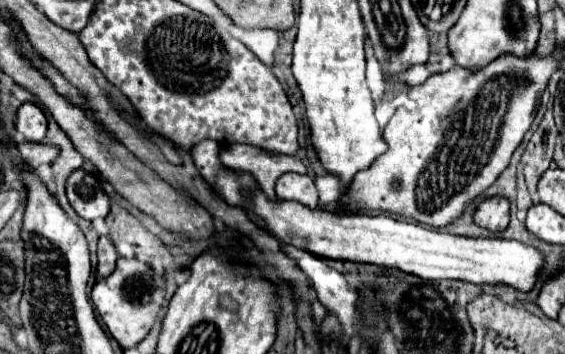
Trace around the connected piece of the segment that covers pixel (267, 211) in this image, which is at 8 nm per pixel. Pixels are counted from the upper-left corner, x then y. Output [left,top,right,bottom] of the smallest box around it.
[253,188,543,290]

